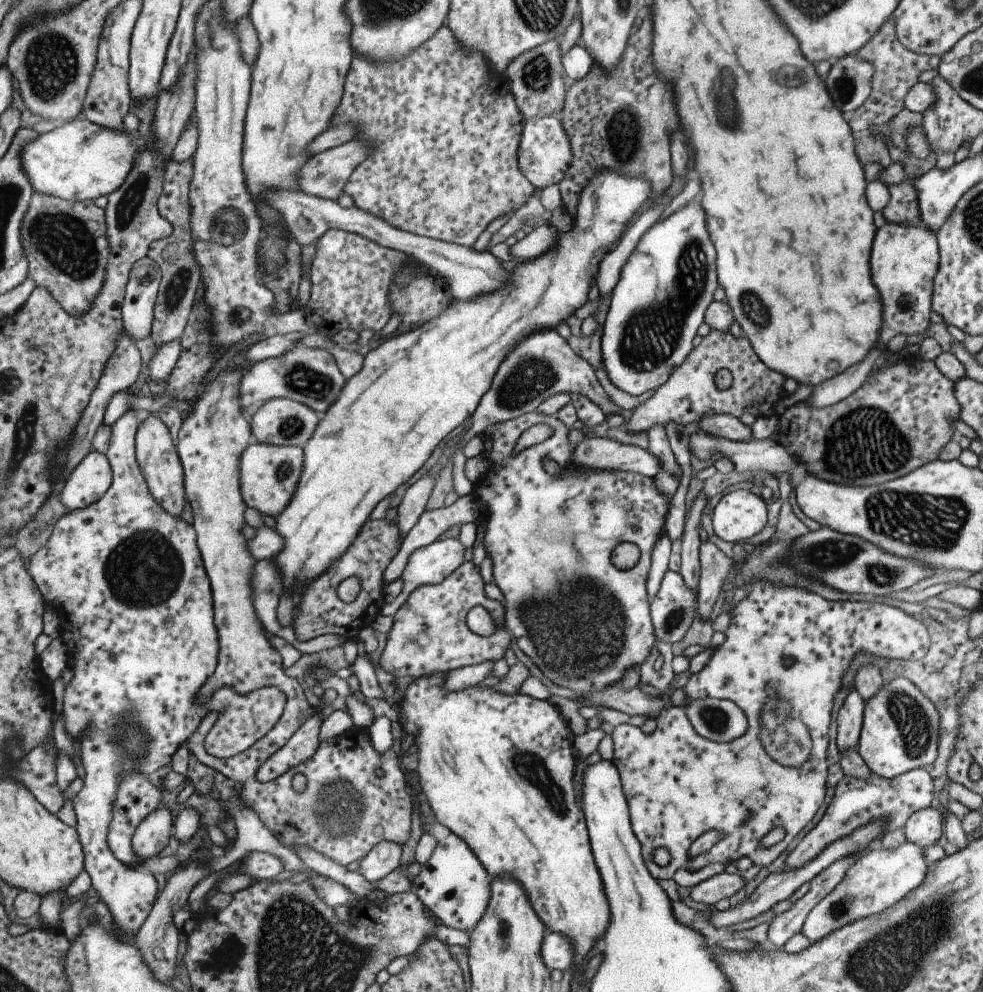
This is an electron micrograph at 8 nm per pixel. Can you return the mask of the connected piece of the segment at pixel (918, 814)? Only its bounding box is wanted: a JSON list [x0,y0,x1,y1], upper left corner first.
[903,808,942,849]

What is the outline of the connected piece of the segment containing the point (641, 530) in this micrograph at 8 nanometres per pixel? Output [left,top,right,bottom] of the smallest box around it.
[472,412,671,695]

